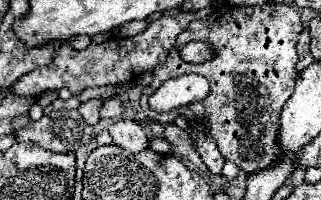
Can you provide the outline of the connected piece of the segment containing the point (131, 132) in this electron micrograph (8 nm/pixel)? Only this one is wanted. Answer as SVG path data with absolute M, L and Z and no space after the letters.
M118 120L108 126L108 132L114 138L114 144L126 152L142 152L150 146L150 138L134 120Z

